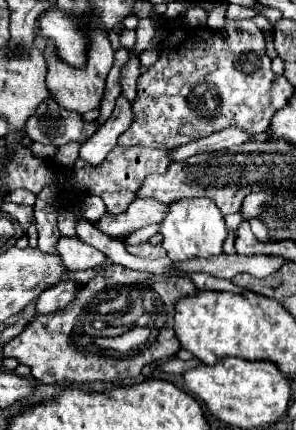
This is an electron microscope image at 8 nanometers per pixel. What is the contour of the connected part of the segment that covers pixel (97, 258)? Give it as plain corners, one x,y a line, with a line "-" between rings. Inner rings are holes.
61,238
59,254
67,270
89,270
101,266
107,260
103,252
81,242
79,238

